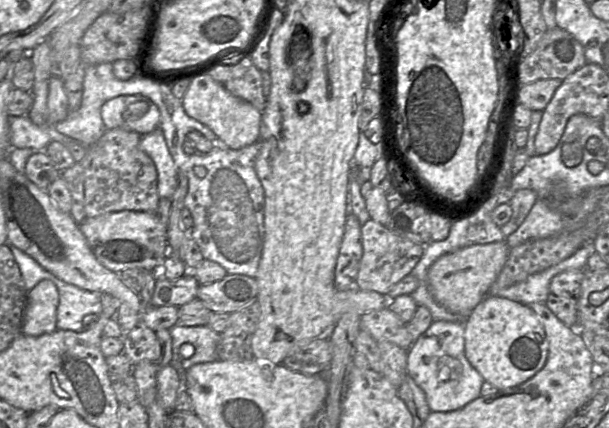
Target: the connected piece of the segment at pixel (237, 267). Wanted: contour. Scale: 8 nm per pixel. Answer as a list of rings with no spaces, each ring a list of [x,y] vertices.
[[[221,140],[212,141],[214,147],[208,153],[198,150],[187,159],[187,163],[196,163],[207,170],[204,178],[199,178],[191,172],[184,172],[188,178],[188,192],[184,199],[194,220],[189,231],[191,237],[199,246],[204,259],[221,265],[228,274],[239,274],[256,278],[264,243],[264,207],[265,194],[262,184],[255,171],[255,159],[261,148],[259,140],[252,145],[238,150],[228,148]]]

